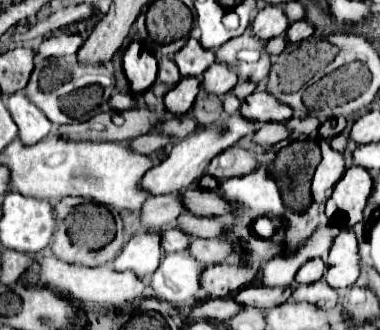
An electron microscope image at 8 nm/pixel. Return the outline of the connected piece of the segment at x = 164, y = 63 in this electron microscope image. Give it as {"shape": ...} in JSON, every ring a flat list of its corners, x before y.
{"shape":[[163,57,163,59,159,61,159,73,157,73,157,81,165,83,169,89,171,89,171,87,175,87,175,85,181,81,179,69,177,69,177,65,175,65,171,59]]}

